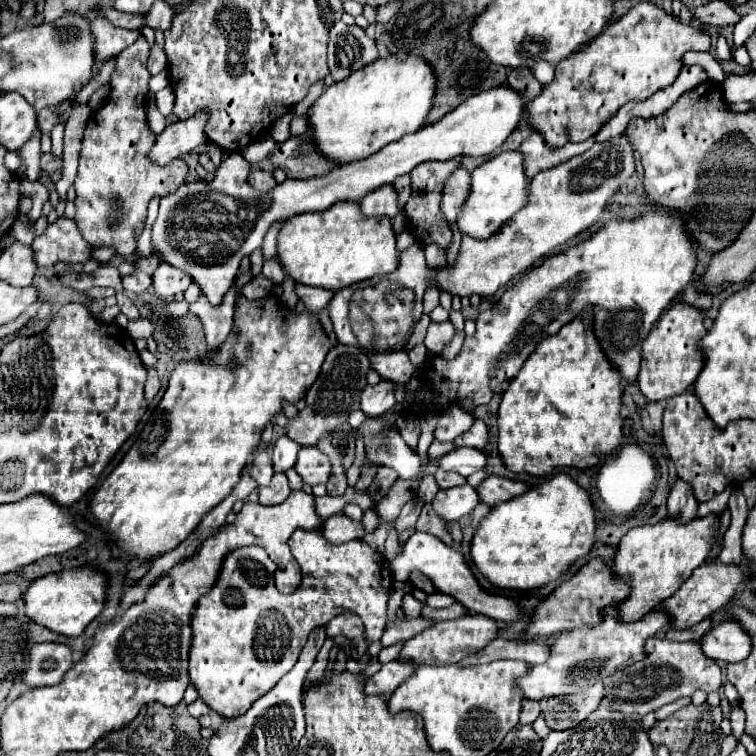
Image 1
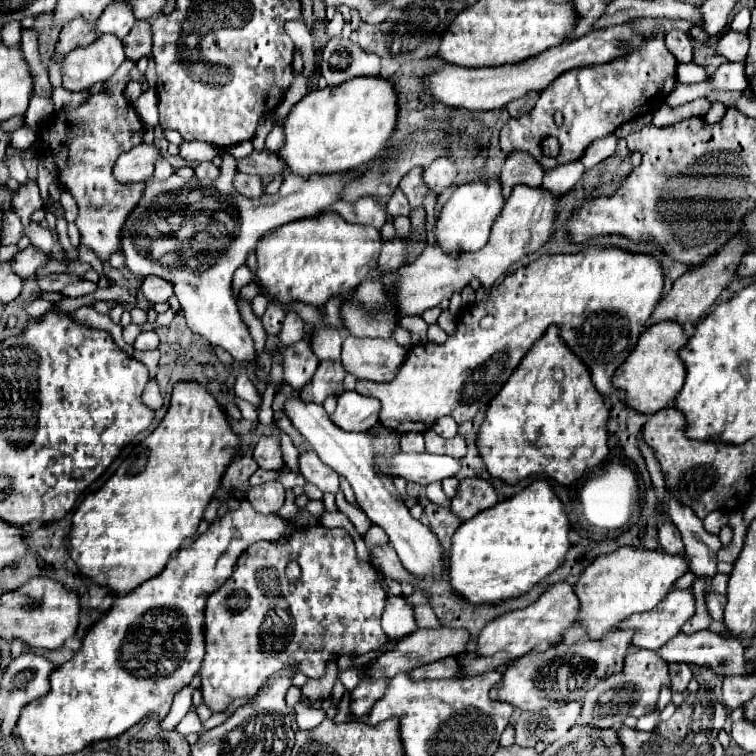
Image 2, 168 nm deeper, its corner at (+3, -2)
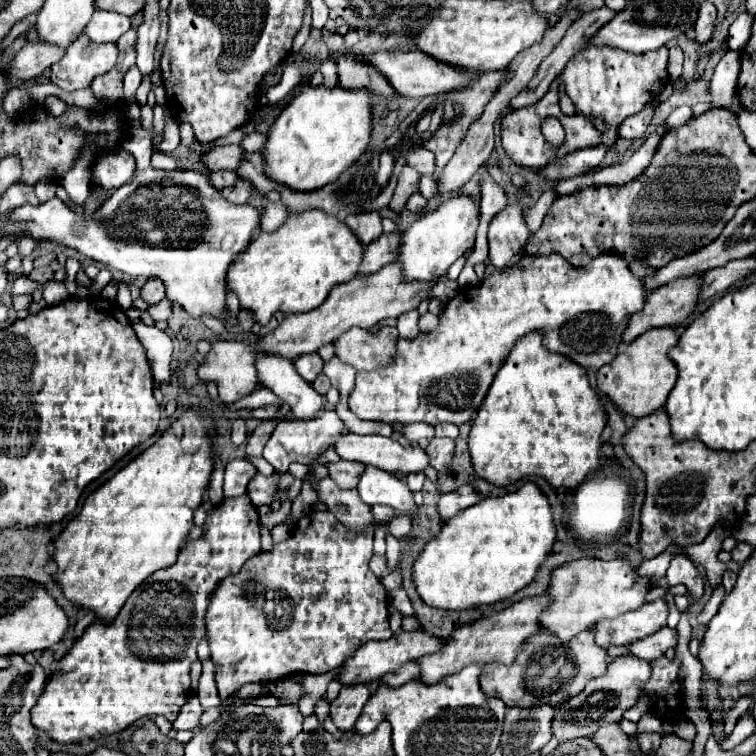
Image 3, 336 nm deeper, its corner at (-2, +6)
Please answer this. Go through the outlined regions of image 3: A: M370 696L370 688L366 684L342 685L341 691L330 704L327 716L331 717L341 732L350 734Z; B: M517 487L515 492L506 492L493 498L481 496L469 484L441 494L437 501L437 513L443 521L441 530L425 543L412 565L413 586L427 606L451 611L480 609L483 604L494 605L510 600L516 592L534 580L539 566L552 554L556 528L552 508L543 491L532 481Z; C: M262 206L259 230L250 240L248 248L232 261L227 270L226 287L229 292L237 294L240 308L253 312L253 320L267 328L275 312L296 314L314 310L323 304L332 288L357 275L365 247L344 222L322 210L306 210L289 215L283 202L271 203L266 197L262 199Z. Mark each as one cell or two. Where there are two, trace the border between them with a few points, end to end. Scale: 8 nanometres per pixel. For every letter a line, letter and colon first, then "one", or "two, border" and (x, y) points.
A: one
B: two, border (483, 496), (479, 501), (463, 508), (443, 521)
C: two, border (289, 216), (273, 231), (259, 230)

